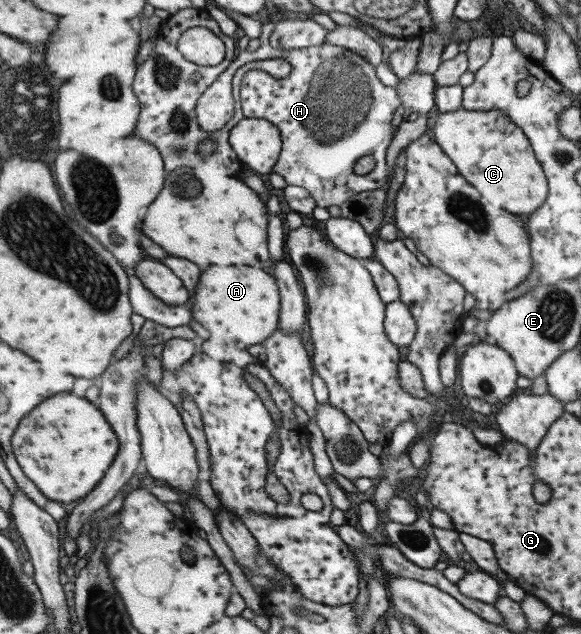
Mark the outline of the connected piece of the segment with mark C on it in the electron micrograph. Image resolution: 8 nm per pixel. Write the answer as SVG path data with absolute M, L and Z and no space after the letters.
M458 108L454 112L438 113L430 125L434 143L480 196L492 196L500 200L500 204L506 204L506 212L522 214L525 218L544 204L547 196L545 174L526 136L504 112Z

